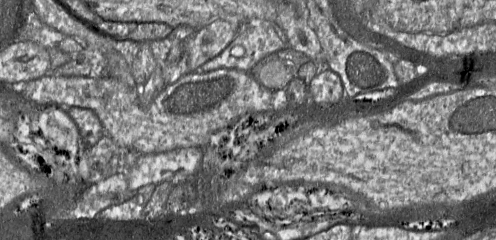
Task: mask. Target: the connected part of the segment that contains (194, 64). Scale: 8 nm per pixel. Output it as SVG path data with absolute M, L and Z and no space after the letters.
M215 20L186 39L189 72L197 71L204 63L218 56L238 34L240 25L225 20Z

